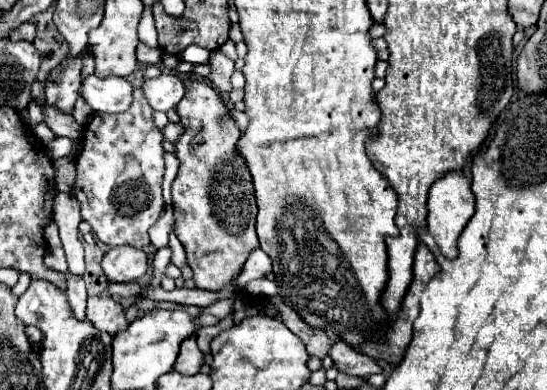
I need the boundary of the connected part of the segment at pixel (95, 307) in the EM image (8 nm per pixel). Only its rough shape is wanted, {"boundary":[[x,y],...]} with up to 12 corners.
{"boundary":[[107,294],[87,300],[87,318],[109,334],[129,324],[125,308]]}

